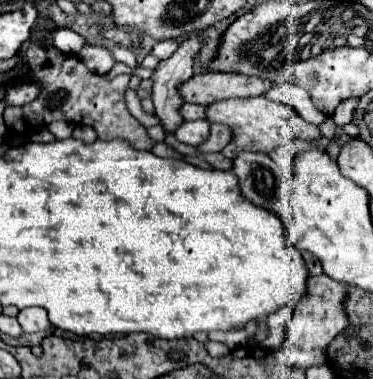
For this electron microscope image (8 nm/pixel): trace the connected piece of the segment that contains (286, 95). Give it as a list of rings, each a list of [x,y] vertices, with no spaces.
[[[276,84],[276,88],[272,88],[272,92],[266,94],[270,100],[276,102],[284,102],[292,108],[296,108],[300,112],[300,116],[304,120],[308,120],[310,124],[320,126],[326,120],[326,114],[322,114],[320,110],[312,110],[312,100],[308,96],[308,92],[296,84]]]

